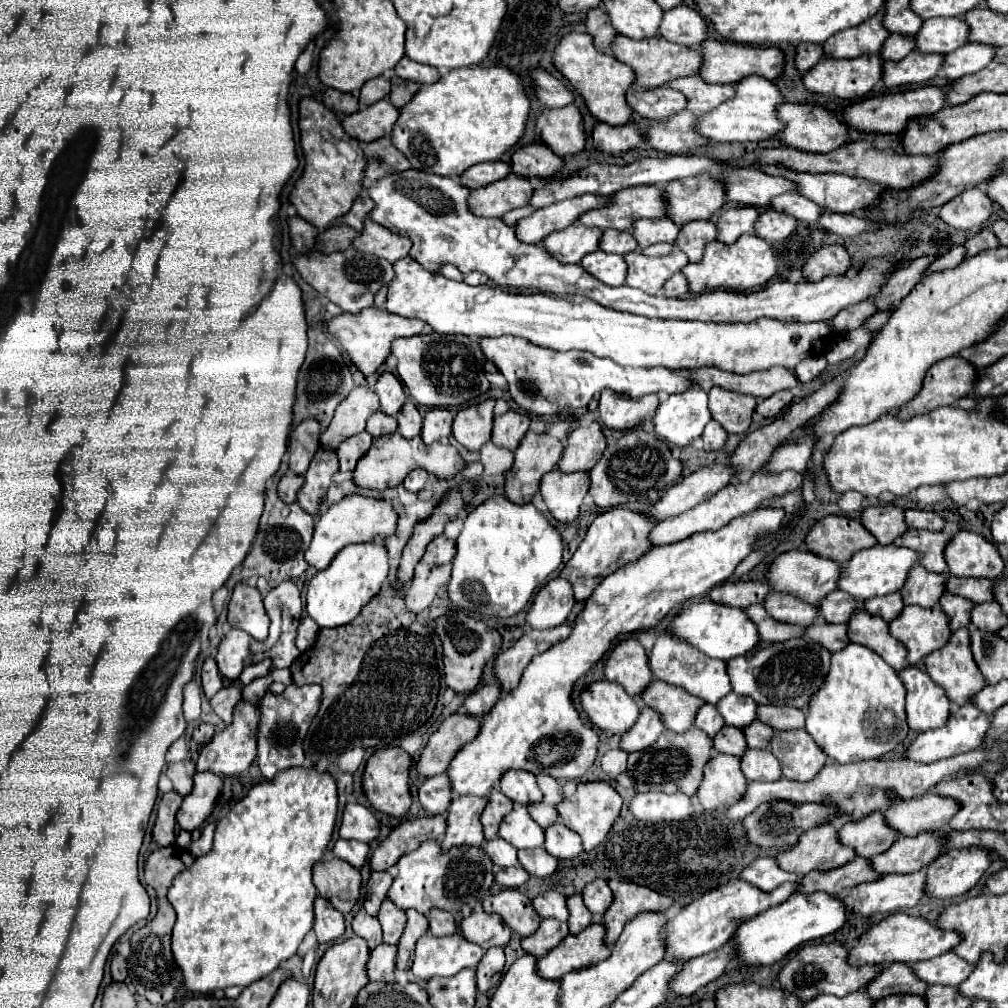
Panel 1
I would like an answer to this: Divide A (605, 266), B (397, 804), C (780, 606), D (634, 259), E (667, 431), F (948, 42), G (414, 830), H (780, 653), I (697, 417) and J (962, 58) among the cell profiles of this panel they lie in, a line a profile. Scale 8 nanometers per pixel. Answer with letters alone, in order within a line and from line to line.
A
B
C
D
E I
F
G
H
J

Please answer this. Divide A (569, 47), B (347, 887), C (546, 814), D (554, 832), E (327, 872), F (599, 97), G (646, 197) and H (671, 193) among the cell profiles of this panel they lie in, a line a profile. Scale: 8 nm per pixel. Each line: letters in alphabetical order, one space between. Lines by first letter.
A F
B E
C
D
G
H

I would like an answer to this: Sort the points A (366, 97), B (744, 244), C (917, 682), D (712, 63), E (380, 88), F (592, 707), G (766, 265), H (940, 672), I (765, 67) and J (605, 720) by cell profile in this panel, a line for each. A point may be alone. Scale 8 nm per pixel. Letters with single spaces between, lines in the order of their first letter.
A E
B G
C
D I
F J
H

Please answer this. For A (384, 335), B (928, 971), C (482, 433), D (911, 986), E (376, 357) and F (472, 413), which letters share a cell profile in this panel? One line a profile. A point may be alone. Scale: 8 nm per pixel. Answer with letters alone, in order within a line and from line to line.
A E
B
C F
D

